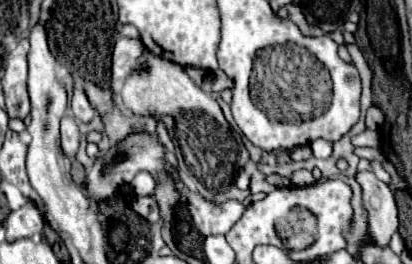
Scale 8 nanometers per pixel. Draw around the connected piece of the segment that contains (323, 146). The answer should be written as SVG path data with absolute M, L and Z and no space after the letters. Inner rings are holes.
M315 140L311 144L311 150L313 150L315 158L329 158L333 154L333 146L327 140Z

